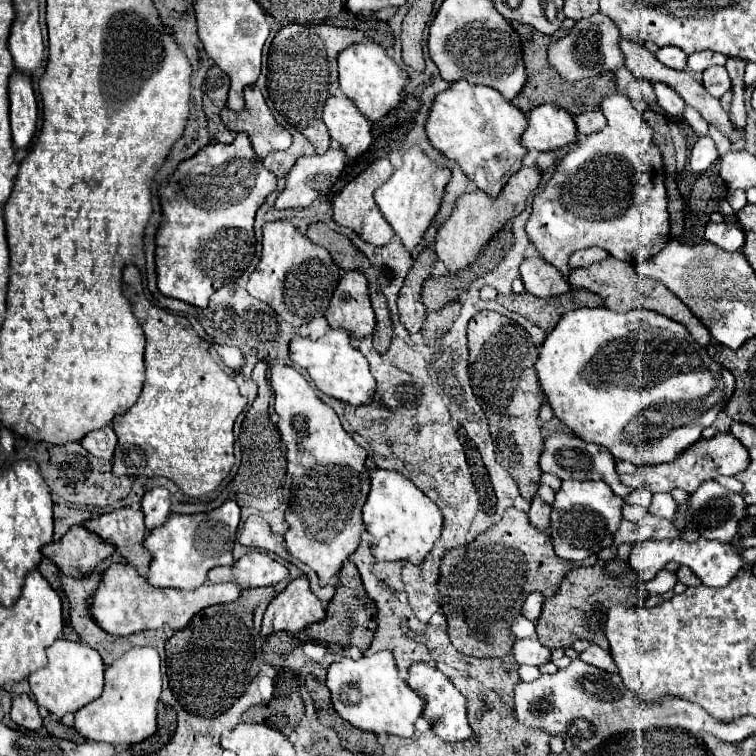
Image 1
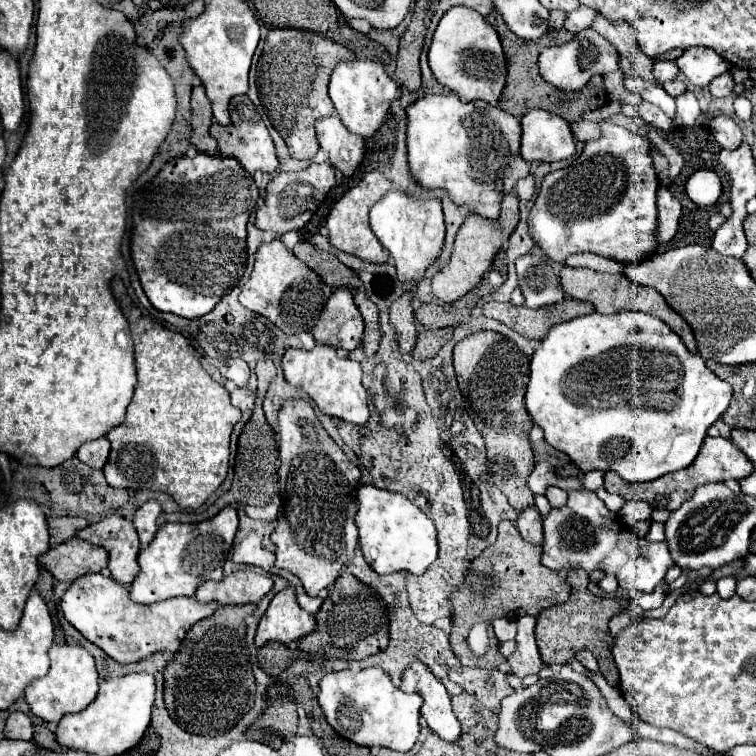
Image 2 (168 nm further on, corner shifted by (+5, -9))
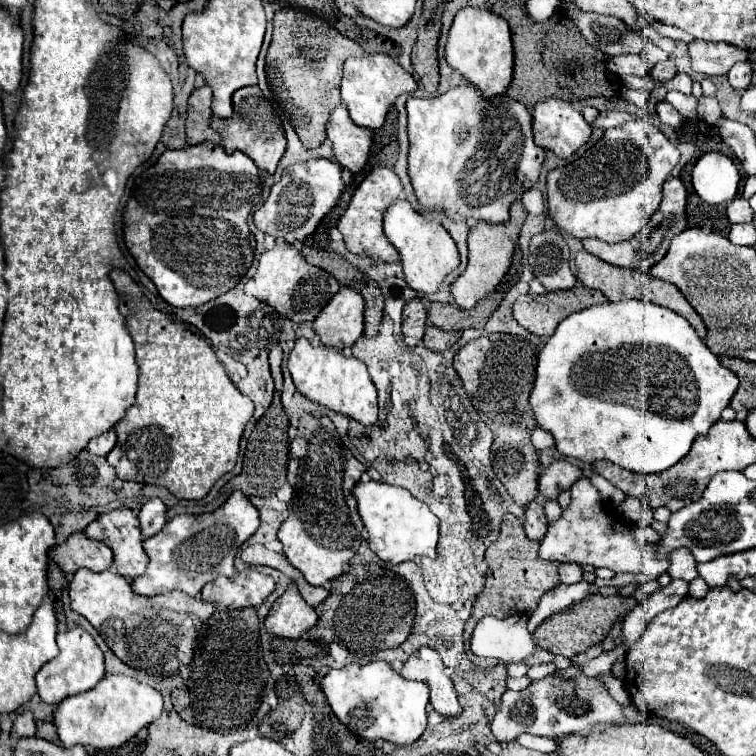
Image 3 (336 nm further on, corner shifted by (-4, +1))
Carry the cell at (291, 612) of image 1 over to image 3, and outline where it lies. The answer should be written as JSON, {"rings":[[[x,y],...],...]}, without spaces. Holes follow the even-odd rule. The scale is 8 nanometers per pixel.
{"rings":[[[289,584],[285,594],[273,602],[265,618],[265,628],[269,634],[295,640],[315,626],[317,618],[317,612],[301,598],[297,586]]]}

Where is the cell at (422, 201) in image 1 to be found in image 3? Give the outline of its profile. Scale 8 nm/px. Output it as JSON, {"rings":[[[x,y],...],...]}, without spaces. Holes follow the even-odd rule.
{"rings":[[[399,200],[385,212],[385,236],[397,248],[403,264],[403,274],[407,284],[425,294],[435,294],[447,274],[451,274],[459,264],[459,252],[449,236],[449,232],[431,220],[427,214],[419,214],[411,208],[407,200]]]}

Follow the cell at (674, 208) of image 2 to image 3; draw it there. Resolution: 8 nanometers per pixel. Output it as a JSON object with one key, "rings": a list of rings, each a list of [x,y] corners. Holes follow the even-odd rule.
{"rings":[[[669,178],[663,184],[663,202],[661,202],[659,210],[653,214],[649,224],[645,224],[645,228],[637,236],[633,236],[631,240],[625,240],[625,242],[617,242],[617,244],[609,244],[609,242],[603,242],[597,238],[585,238],[583,246],[587,252],[591,252],[593,256],[597,256],[613,266],[649,272],[649,268],[653,268],[653,264],[657,264],[669,250],[671,238],[685,230],[685,226],[687,226],[685,204],[687,204],[687,190],[685,190],[683,182],[679,178]]]}

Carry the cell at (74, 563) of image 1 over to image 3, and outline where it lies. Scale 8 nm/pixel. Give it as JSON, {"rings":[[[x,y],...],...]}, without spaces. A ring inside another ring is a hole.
{"rings":[[[75,532],[61,546],[51,548],[49,558],[65,574],[75,574],[79,568],[103,572],[113,564],[113,552],[103,542],[89,540],[83,532]]]}

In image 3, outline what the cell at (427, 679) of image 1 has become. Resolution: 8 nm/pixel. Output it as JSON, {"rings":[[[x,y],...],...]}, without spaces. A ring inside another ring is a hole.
{"rings":[[[421,648],[407,658],[401,668],[401,676],[409,680],[421,680],[431,690],[431,706],[441,716],[459,716],[461,706],[451,678],[445,674],[441,656],[433,648]]]}

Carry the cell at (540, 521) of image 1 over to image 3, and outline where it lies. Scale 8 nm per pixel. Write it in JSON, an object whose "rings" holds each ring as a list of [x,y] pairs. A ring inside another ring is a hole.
{"rings":[[[537,500],[527,504],[525,506],[525,522],[523,522],[527,538],[541,542],[545,532],[547,532],[547,526],[549,524],[547,524],[547,518],[543,514],[543,504],[539,504]]]}

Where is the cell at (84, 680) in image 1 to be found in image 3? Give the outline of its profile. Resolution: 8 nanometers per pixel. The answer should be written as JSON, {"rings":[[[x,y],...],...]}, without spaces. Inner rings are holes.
{"rings":[[[81,626],[57,634],[57,644],[59,644],[59,654],[37,672],[37,694],[47,704],[59,704],[67,696],[95,688],[105,674],[103,652],[95,644],[93,636]]]}

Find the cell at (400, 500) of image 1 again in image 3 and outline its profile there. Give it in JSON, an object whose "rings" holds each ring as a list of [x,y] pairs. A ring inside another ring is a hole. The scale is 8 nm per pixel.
{"rings":[[[361,480],[353,488],[357,498],[359,516],[369,532],[369,548],[389,564],[401,564],[413,560],[415,556],[435,558],[437,538],[439,538],[439,520],[427,508],[427,504],[415,500],[409,490],[399,486],[389,486],[375,480]]]}

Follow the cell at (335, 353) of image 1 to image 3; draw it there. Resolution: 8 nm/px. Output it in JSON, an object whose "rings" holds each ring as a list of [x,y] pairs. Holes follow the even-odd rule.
{"rings":[[[305,338],[295,342],[289,354],[287,368],[293,376],[295,388],[309,400],[327,406],[329,410],[349,416],[363,426],[373,426],[377,422],[377,390],[369,378],[367,366],[357,358],[345,358],[341,350],[327,346],[311,346]]]}

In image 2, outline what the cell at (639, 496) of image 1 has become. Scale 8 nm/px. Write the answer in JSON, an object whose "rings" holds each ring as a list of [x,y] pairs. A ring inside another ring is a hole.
{"rings":[[[598,488],[596,494],[598,494],[598,498],[608,506],[608,510],[618,512],[618,510],[624,508],[624,502],[626,502],[624,498],[620,498],[620,496],[616,496],[616,494],[610,494],[610,492],[606,492],[604,488]]]}

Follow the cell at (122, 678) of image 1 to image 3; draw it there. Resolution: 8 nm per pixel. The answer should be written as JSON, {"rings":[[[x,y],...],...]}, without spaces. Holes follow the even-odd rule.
{"rings":[[[113,674],[103,676],[103,680],[91,692],[67,696],[57,706],[53,724],[65,748],[71,748],[75,744],[93,748],[119,748],[129,740],[129,736],[135,736],[141,728],[155,722],[161,716],[161,710],[163,698],[155,688],[141,684],[131,676]]]}

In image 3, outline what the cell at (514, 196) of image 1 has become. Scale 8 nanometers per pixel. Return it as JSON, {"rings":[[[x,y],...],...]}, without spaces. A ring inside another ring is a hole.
{"rings":[[[517,200],[511,206],[511,218],[503,224],[487,224],[487,222],[477,222],[473,224],[471,232],[469,232],[469,264],[467,270],[457,278],[457,282],[451,286],[453,298],[457,302],[457,306],[461,306],[463,310],[471,310],[477,306],[477,302],[485,296],[489,296],[499,282],[505,278],[509,266],[511,266],[511,258],[513,258],[513,250],[521,232],[521,226],[527,218],[527,212],[523,208],[523,204]]]}

